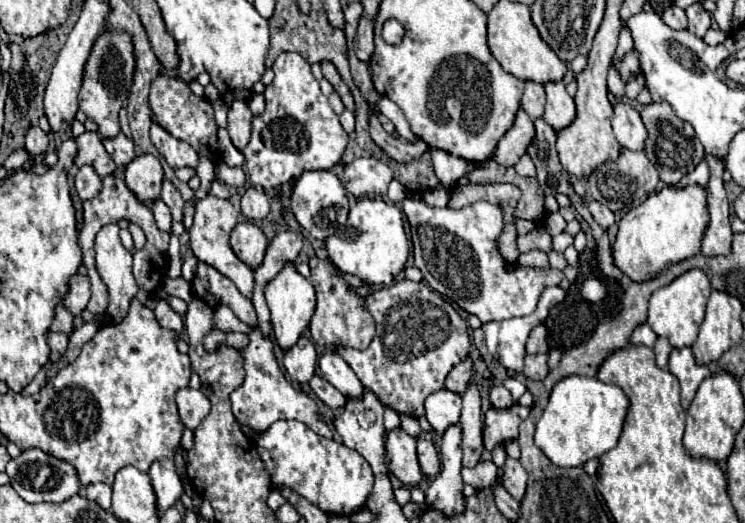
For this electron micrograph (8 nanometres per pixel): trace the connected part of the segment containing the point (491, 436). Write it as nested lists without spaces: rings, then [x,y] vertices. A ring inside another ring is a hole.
[[[519,403],[511,405],[509,409],[489,409],[485,413],[485,429],[483,429],[483,441],[485,449],[493,451],[495,445],[505,443],[509,439],[517,439],[517,427],[523,419],[527,419],[529,407],[521,407]]]

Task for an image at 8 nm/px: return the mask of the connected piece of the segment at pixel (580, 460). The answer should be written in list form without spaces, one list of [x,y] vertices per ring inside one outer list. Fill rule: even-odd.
[[[565,377],[551,391],[549,403],[537,423],[535,445],[559,467],[583,467],[589,459],[601,457],[617,445],[627,411],[629,397],[621,387],[591,377]]]

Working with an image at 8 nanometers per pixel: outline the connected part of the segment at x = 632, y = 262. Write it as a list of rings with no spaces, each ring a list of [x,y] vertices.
[[[665,187],[659,193],[651,193],[645,203],[631,209],[619,221],[617,239],[613,243],[613,263],[635,283],[649,281],[671,263],[679,263],[699,253],[707,221],[707,197],[703,187]]]

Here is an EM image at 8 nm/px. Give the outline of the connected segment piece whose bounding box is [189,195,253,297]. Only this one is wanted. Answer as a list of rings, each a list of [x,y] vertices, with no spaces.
[[[207,195],[205,199],[195,203],[195,221],[193,221],[193,227],[189,229],[191,249],[199,261],[215,267],[219,273],[229,277],[243,295],[251,297],[251,293],[253,293],[253,269],[247,267],[241,259],[237,259],[237,255],[233,253],[233,249],[229,245],[229,235],[231,235],[235,225],[237,225],[237,217],[235,217],[235,209],[233,209],[231,201],[217,199],[215,195]]]

